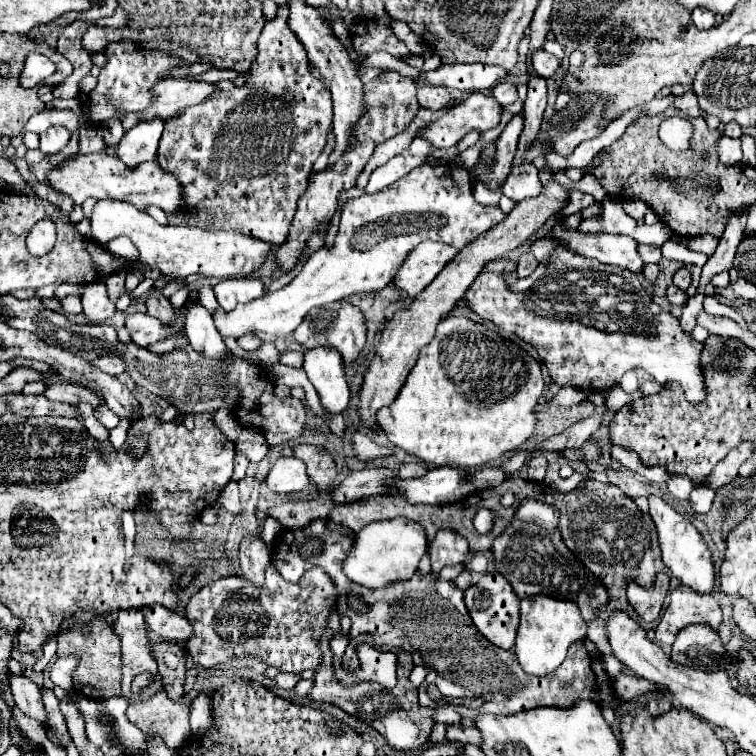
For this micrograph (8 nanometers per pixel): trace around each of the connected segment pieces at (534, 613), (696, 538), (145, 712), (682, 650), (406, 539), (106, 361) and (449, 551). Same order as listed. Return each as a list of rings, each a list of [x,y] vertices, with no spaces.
[[[533,595],[521,601],[521,621],[515,639],[515,655],[529,675],[549,675],[565,659],[573,641],[585,637],[585,619],[575,603],[553,599],[547,595]]]
[[[661,495],[649,497],[649,515],[655,521],[657,535],[659,535],[659,549],[663,555],[663,563],[669,567],[669,571],[683,583],[689,585],[699,595],[711,595],[715,587],[715,565],[713,555],[703,539],[703,535],[693,527],[689,519],[679,515],[671,505],[663,501]]]
[[[159,691],[149,701],[131,703],[127,707],[127,719],[135,721],[135,725],[147,735],[159,735],[163,743],[179,753],[179,749],[189,739],[189,705],[191,701],[183,697],[183,701],[173,703],[165,691]]]
[[[689,625],[681,629],[673,643],[671,659],[703,671],[719,671],[731,663],[717,633],[705,625]]]
[[[397,517],[391,521],[369,523],[357,533],[355,545],[349,551],[349,557],[345,559],[343,571],[351,581],[363,587],[385,589],[389,585],[395,585],[397,581],[407,581],[417,573],[417,565],[427,553],[427,543],[427,533],[417,521]]]
[[[97,357],[91,363],[93,363],[93,367],[101,369],[103,373],[109,373],[109,375],[119,375],[125,371],[125,363],[121,357]]]
[[[439,529],[429,543],[429,557],[433,573],[439,573],[447,565],[465,563],[469,555],[467,539],[449,529]]]

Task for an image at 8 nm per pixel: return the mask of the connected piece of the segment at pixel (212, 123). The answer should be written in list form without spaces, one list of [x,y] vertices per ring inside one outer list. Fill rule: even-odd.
[[[283,3],[283,5],[277,7],[275,19],[267,21],[267,25],[265,25],[265,29],[263,29],[263,33],[259,37],[259,57],[257,57],[253,69],[249,71],[249,77],[245,77],[247,79],[245,85],[233,87],[231,91],[215,91],[209,97],[205,97],[201,103],[185,107],[175,117],[167,119],[167,129],[163,131],[163,137],[161,137],[161,143],[159,143],[159,155],[157,155],[157,161],[159,161],[161,169],[165,169],[165,171],[173,173],[175,177],[179,177],[179,181],[181,181],[181,185],[185,189],[185,195],[187,195],[187,205],[199,209],[199,217],[203,217],[203,229],[213,229],[213,231],[217,231],[217,229],[237,229],[241,233],[247,233],[249,237],[261,239],[261,241],[271,243],[271,245],[281,245],[289,235],[289,227],[291,227],[291,221],[293,221],[295,211],[297,211],[297,201],[303,195],[303,189],[307,185],[307,177],[309,177],[309,173],[313,169],[315,159],[321,155],[321,151],[325,147],[327,131],[329,131],[331,117],[333,117],[331,93],[317,77],[313,77],[309,73],[307,51],[303,49],[297,35],[289,29],[287,17],[289,17],[289,5]],[[209,221],[213,223],[211,227],[207,227]]]

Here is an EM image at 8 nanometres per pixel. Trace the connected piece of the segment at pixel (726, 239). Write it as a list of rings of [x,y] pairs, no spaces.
[[[747,209],[737,211],[731,215],[723,237],[719,239],[717,251],[713,253],[713,257],[709,257],[709,261],[703,267],[703,275],[701,275],[701,287],[705,287],[707,283],[711,283],[711,277],[719,271],[729,271],[733,267],[733,257],[735,257],[735,249],[741,243],[741,235],[745,231],[745,223],[747,223]]]

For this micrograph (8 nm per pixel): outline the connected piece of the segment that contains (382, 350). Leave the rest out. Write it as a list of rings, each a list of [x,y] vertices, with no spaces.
[[[551,181],[543,189],[541,195],[537,195],[533,199],[519,201],[513,207],[513,211],[499,225],[491,227],[489,231],[481,233],[471,243],[467,243],[457,253],[457,257],[451,259],[443,267],[443,271],[435,277],[435,281],[427,289],[423,289],[419,293],[419,297],[415,297],[415,301],[407,309],[397,311],[395,317],[391,321],[387,321],[387,325],[385,325],[385,329],[381,333],[381,341],[377,345],[375,357],[371,361],[371,367],[369,367],[367,375],[365,375],[361,393],[359,393],[359,413],[361,413],[361,419],[367,425],[375,425],[377,409],[381,409],[385,405],[391,405],[391,401],[395,401],[399,389],[403,387],[403,381],[405,381],[407,373],[411,371],[411,367],[417,361],[419,349],[431,341],[431,337],[435,333],[435,325],[455,307],[457,301],[463,299],[463,293],[467,291],[471,281],[475,281],[475,277],[481,273],[481,267],[487,261],[495,261],[499,257],[505,257],[509,251],[523,245],[551,217],[555,217],[555,213],[559,213],[565,205],[567,205],[567,191],[557,181]]]

